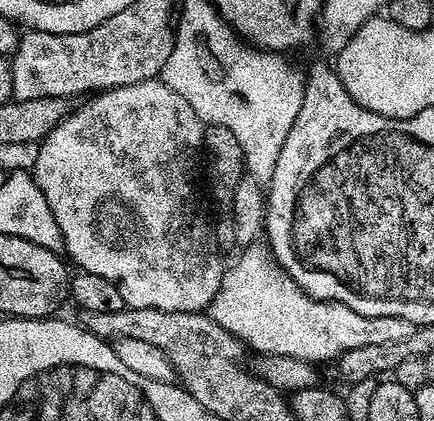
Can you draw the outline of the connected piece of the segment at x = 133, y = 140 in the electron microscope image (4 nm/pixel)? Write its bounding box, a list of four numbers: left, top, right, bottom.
[34,77,226,312]

